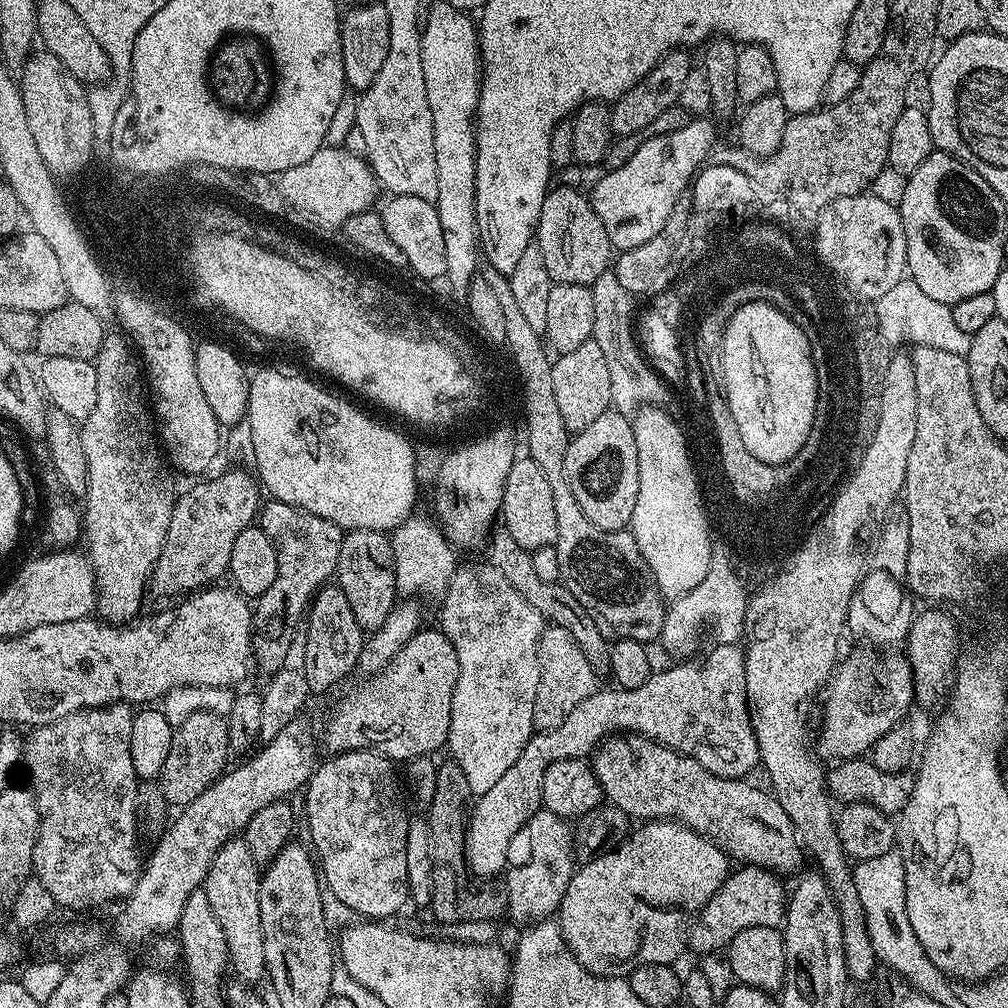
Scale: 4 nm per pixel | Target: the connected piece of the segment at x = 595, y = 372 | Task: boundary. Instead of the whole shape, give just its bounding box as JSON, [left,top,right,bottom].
[552,340,613,434]

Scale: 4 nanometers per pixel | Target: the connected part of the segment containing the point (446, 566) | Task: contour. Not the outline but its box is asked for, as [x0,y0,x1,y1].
[390,516,458,598]

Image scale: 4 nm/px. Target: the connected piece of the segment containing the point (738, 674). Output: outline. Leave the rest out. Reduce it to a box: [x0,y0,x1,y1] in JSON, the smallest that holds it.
[464,643,760,878]

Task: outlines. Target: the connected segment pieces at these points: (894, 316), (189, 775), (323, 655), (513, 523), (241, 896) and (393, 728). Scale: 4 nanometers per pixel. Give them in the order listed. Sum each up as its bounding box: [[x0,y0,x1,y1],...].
[[872,278,972,357],[158,712,229,806],[306,586,366,693],[500,454,558,553],[202,838,266,986],[324,627,458,762]]

